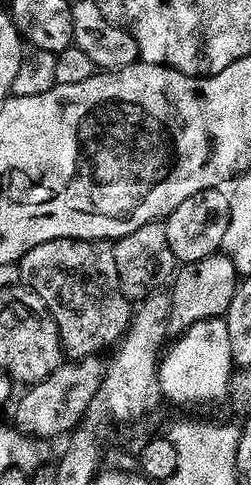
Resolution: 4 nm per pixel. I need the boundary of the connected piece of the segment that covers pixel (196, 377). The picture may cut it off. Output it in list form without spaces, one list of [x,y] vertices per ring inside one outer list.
[[[214,316],[197,322],[193,326],[189,326],[186,332],[176,335],[162,353],[158,373],[159,390],[164,401],[172,400],[175,404],[215,404],[218,400],[226,401],[231,391],[233,375],[231,343],[226,319]]]

